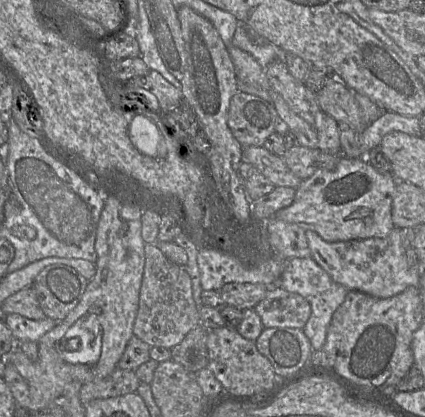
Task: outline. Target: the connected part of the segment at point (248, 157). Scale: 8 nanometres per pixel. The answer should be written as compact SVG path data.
M263 146L243 147L242 162L252 164L275 187L297 188L303 180L287 167L283 156L267 151Z

